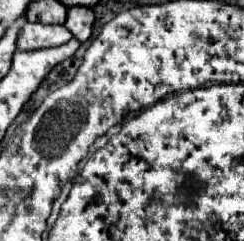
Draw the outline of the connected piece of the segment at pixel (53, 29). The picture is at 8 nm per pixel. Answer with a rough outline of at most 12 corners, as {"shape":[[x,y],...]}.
{"shape":[[27,23],[17,49],[57,47],[73,35],[63,25]]}

